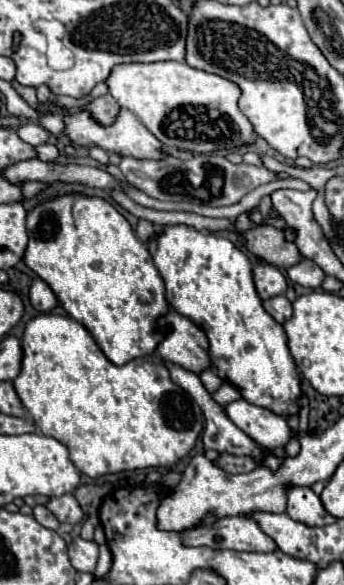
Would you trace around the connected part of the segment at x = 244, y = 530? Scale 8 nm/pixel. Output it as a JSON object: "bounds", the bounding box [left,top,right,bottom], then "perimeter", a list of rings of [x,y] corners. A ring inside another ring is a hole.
{"bounds":[184,516,276,552],"perimeter":[[[226,516],[210,526],[196,526],[184,530],[186,546],[210,546],[216,550],[240,552],[274,552],[276,542],[260,530],[252,516]]]}

